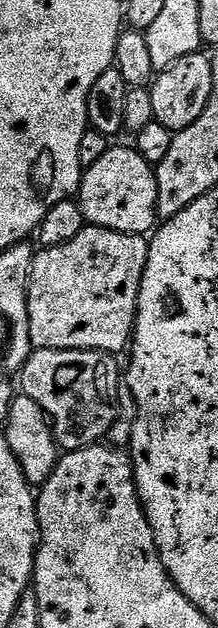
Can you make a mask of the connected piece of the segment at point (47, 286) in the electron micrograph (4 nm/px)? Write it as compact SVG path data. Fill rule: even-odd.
M86 225L69 243L38 250L29 274L29 341L39 351L118 353L130 346L149 239Z

